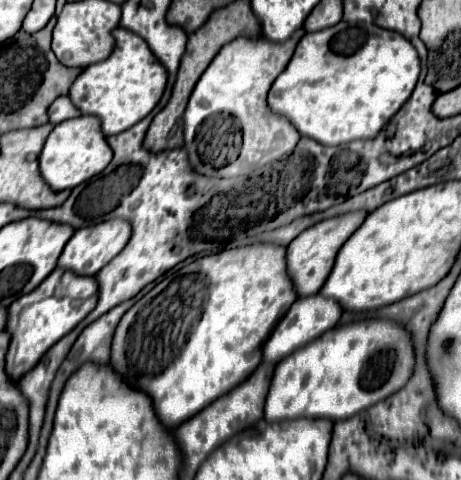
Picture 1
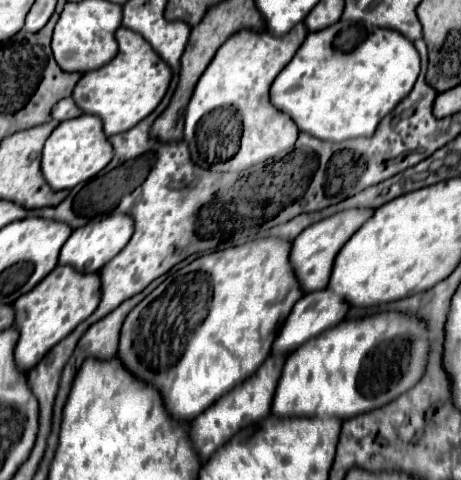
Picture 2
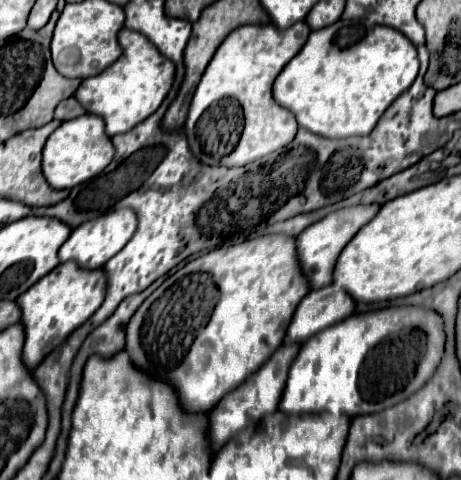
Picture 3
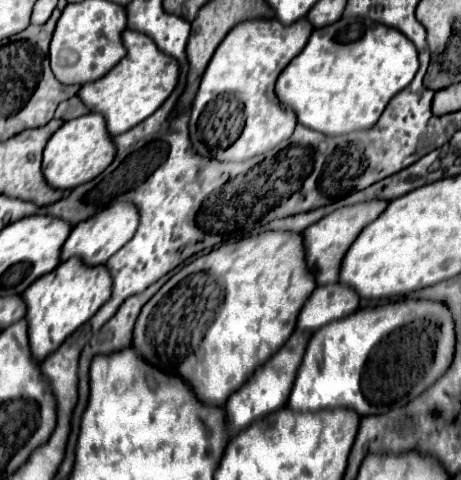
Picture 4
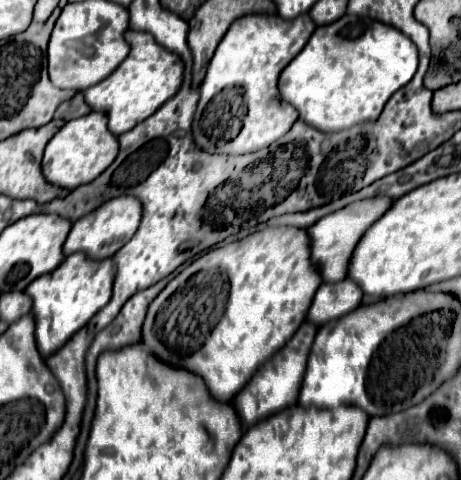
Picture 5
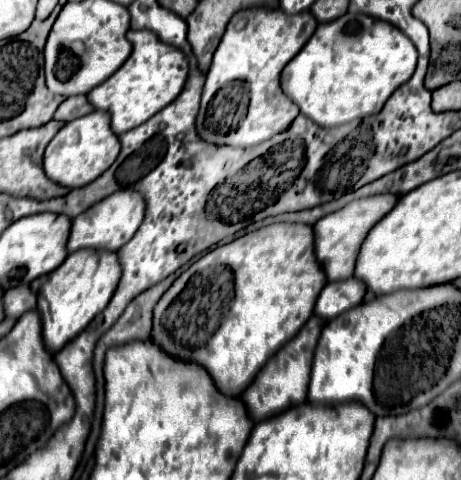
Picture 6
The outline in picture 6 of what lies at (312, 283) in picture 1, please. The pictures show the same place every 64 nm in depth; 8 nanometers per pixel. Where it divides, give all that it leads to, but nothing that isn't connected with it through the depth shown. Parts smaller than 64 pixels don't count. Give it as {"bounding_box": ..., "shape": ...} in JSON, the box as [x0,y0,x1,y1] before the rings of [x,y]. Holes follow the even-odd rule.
{"bounding_box":[314,194,400,282],"shape":[[[376,194],[376,196],[370,196],[370,198],[360,198],[360,200],[354,200],[354,202],[346,204],[338,212],[332,212],[332,214],[324,216],[322,220],[318,220],[314,224],[316,258],[318,258],[320,266],[324,268],[330,282],[346,280],[346,278],[354,276],[356,258],[358,258],[358,252],[360,252],[360,246],[362,246],[364,238],[368,236],[372,226],[396,206],[398,198],[400,196],[396,196],[396,194]]]}

